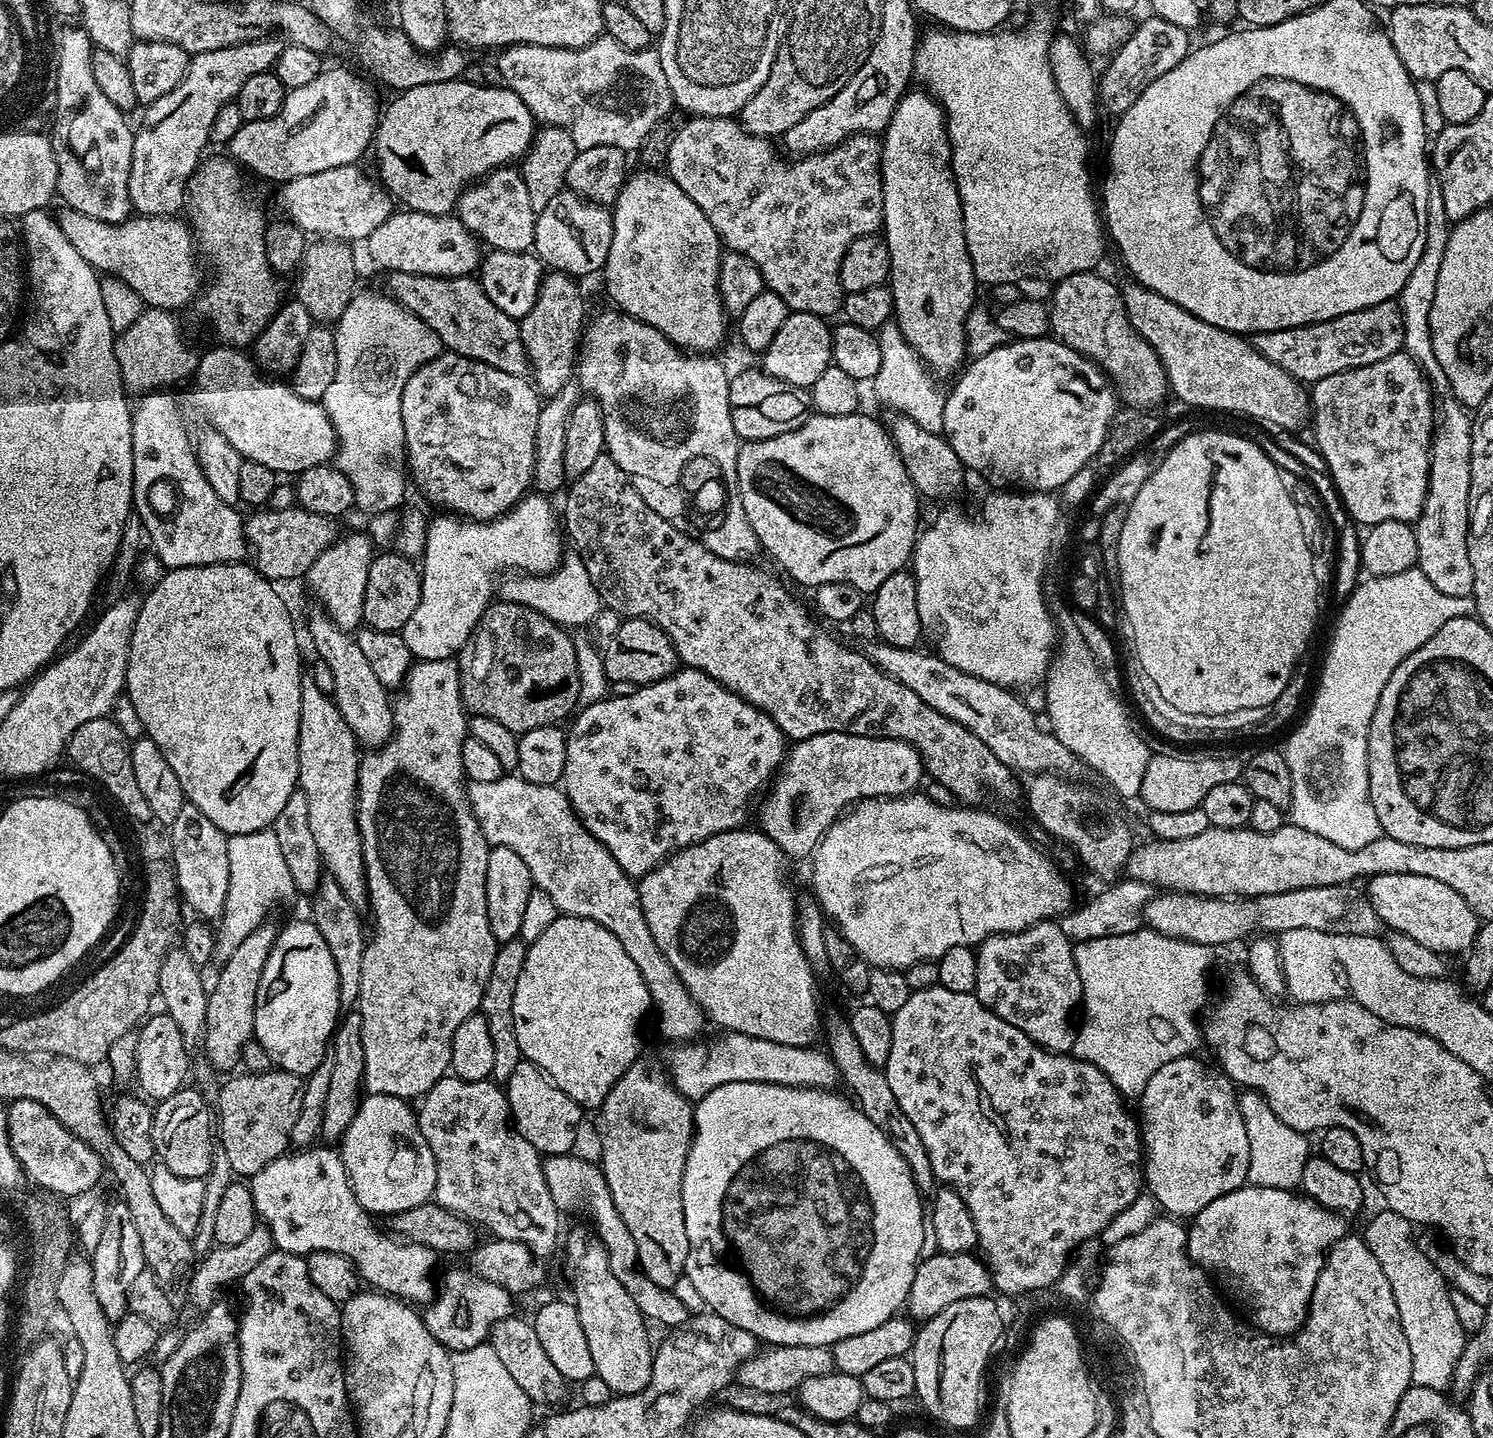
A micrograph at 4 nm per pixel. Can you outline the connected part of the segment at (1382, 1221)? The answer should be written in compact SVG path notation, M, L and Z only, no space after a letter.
M1387 1210L1374 1213L1369 1218L1368 1225L1362 1229L1366 1246L1370 1246L1370 1250L1374 1250L1374 1258L1378 1258L1378 1262L1386 1274L1386 1282L1390 1282L1390 1290L1394 1290L1398 1318L1402 1322L1402 1330L1406 1334L1406 1343L1410 1345L1413 1384L1444 1390L1451 1385L1454 1366L1458 1366L1458 1358L1462 1358L1466 1333L1458 1323L1458 1314L1454 1314L1454 1302L1450 1302L1448 1281L1434 1266L1434 1262L1430 1262L1430 1258L1426 1258L1417 1237L1415 1235L1412 1237L1412 1232L1414 1232L1414 1225L1409 1220L1402 1218L1402 1214Z

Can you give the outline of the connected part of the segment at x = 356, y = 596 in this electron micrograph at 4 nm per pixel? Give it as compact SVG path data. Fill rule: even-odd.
M364 532L341 535L310 566L306 583L312 587L316 600L326 615L344 632L355 633L364 624L364 599L366 598L366 574L370 574L370 562L374 555L372 540Z

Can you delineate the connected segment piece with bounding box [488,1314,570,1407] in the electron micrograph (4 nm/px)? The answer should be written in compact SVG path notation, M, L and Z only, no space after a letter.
M513 1314L506 1319L495 1323L491 1328L491 1334L488 1343L491 1345L495 1354L501 1359L502 1366L510 1373L510 1378L518 1383L518 1386L525 1391L526 1396L530 1398L533 1405L540 1407L542 1405L552 1406L560 1403L566 1396L568 1381L559 1373L553 1365L550 1358L542 1348L542 1342L538 1339L535 1325Z

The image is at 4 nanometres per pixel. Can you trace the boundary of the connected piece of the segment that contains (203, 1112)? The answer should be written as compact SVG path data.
M191 1086L179 1088L170 1098L159 1101L152 1113L154 1156L163 1167L187 1180L203 1180L210 1170L214 1147L214 1116L204 1105L200 1092Z

